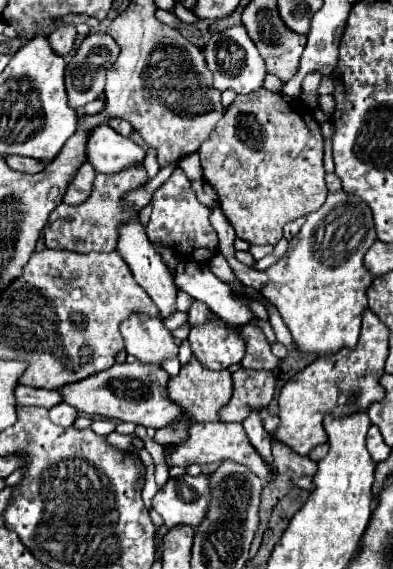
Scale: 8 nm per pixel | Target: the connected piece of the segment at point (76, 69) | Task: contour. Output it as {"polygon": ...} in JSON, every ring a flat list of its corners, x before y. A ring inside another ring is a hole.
{"polygon":[[90,33,82,45,78,47,76,55,72,57,68,69,66,69,66,91,68,91,68,101,72,109,82,109,86,103,102,97,104,93,104,77,114,59,118,57,120,47,118,43,108,35,108,33]]}

